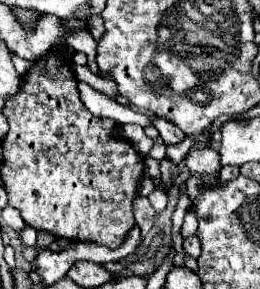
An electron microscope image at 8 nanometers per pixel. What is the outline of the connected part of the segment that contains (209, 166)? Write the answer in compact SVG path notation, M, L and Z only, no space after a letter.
M201 146L201 148L193 148L187 156L185 156L185 166L193 172L193 174L217 174L221 170L221 162L219 162L219 154L209 148L209 146Z

